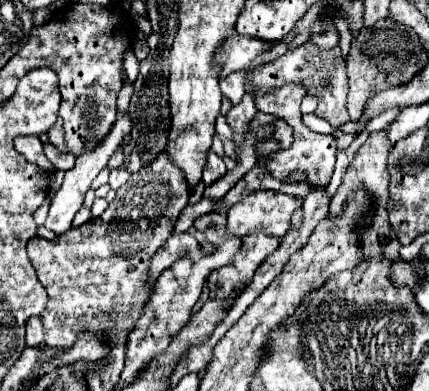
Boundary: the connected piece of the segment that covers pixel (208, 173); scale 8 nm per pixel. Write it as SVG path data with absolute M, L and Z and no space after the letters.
M210 151L210 153L208 153L208 159L206 159L206 167L204 167L204 177L202 177L204 185L212 185L212 183L218 181L224 173L226 173L224 161L222 161L214 151Z

